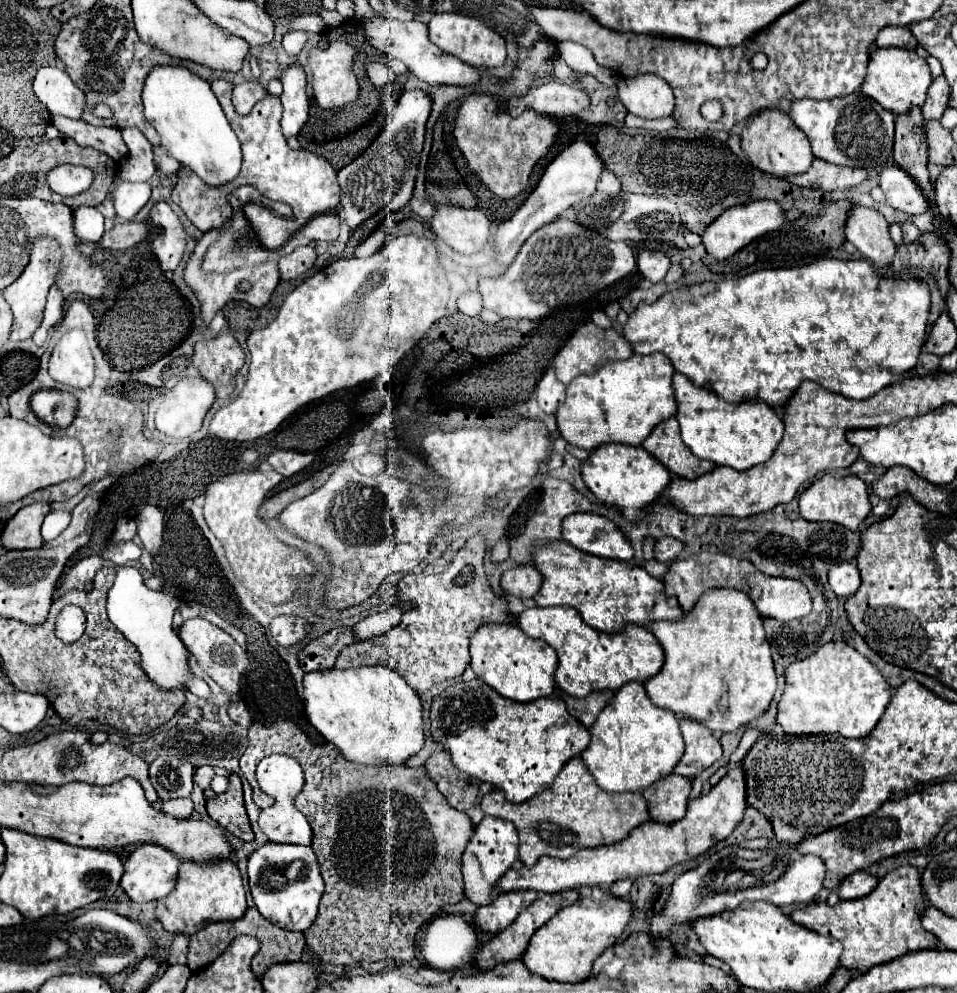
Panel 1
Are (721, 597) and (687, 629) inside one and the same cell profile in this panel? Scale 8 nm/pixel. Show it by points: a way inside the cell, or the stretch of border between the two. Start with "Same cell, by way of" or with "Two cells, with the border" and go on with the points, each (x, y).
Same cell, by way of (700, 608)

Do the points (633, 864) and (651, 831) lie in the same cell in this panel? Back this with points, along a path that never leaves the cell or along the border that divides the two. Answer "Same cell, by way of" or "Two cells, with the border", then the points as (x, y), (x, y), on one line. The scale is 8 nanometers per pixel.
Same cell, by way of (646, 848)

